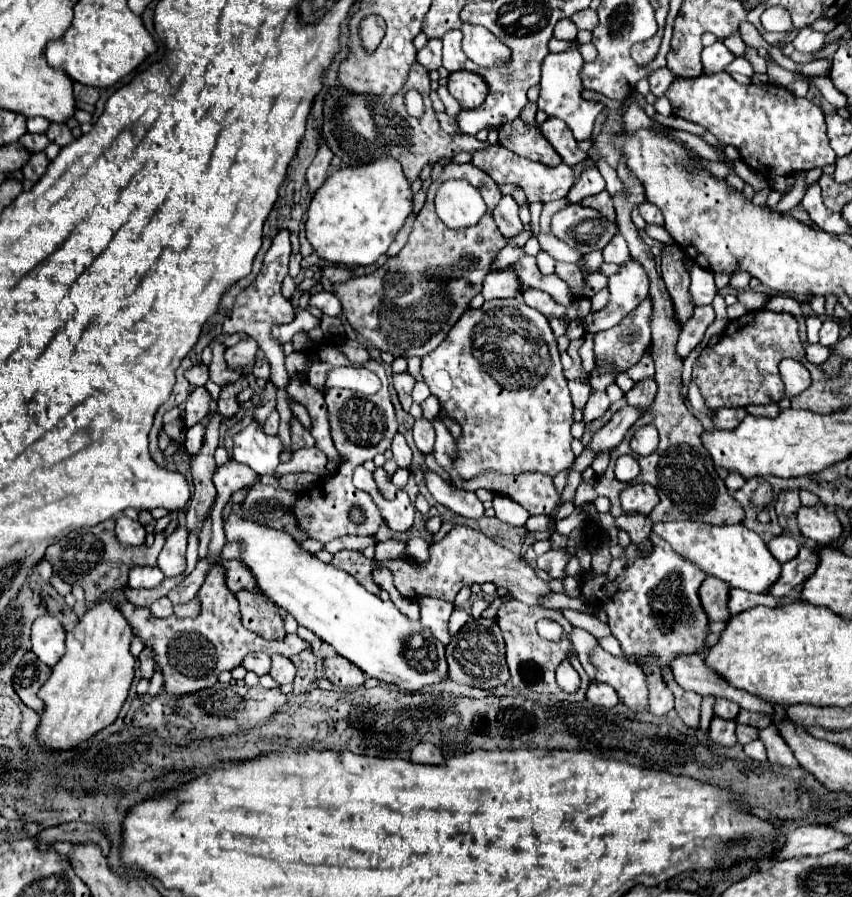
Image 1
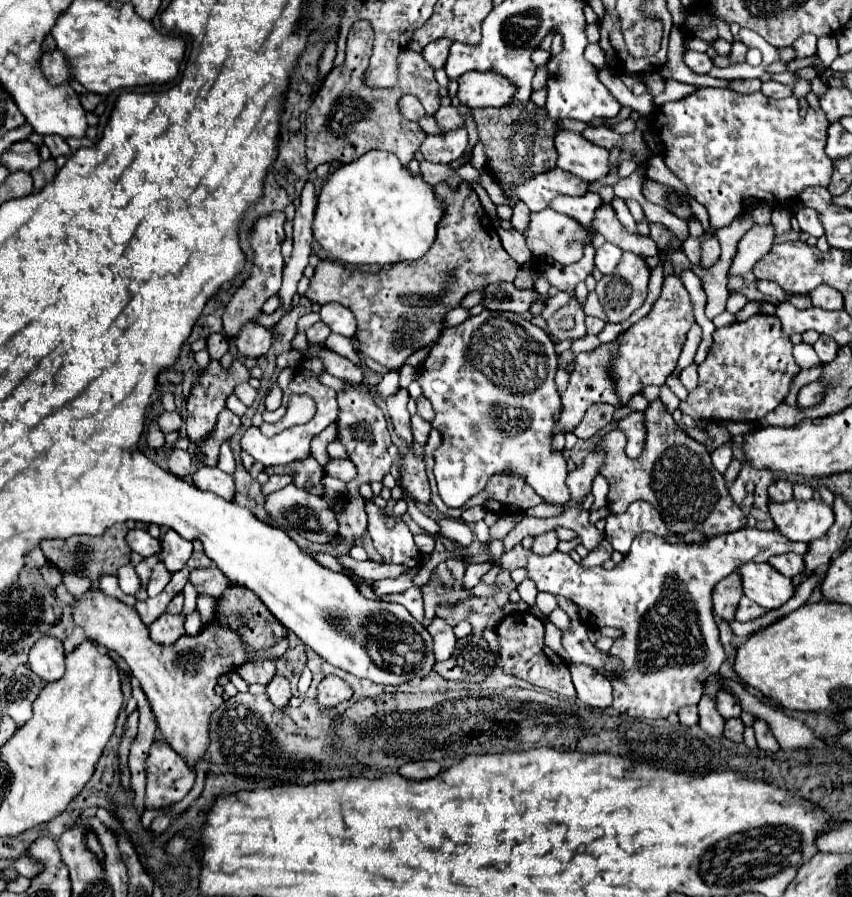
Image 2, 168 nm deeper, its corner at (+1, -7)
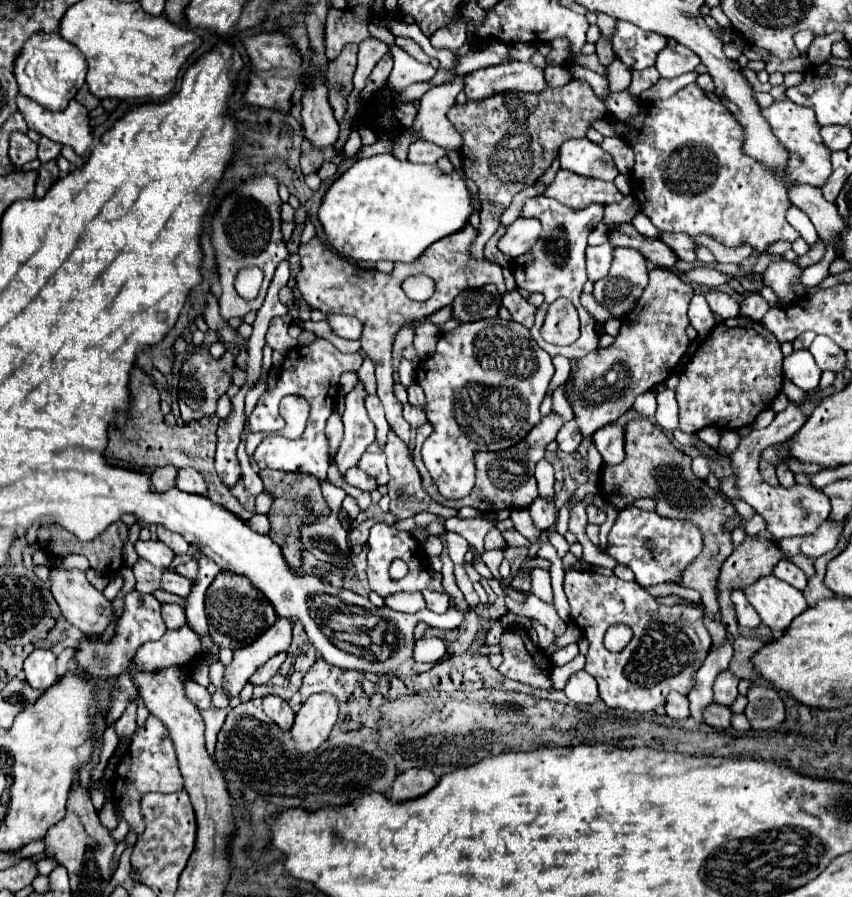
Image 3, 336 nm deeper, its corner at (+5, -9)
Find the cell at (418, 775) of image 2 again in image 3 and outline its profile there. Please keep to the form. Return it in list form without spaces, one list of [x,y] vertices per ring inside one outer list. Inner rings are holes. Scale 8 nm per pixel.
[[[422,768],[406,770],[406,772],[396,776],[396,780],[392,784],[390,800],[392,802],[404,802],[404,800],[420,798],[426,792],[430,792],[436,786],[436,782],[438,780],[430,770],[422,770]]]

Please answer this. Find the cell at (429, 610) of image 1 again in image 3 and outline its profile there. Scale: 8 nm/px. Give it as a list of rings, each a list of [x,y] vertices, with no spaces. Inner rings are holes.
[[[422,638],[414,646],[416,662],[438,662],[446,654],[446,646],[440,638]]]

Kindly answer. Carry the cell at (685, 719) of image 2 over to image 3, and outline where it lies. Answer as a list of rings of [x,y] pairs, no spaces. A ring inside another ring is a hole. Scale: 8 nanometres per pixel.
[[[668,694],[668,702],[666,702],[666,714],[672,718],[688,718],[690,710],[688,710],[688,698],[684,694]]]

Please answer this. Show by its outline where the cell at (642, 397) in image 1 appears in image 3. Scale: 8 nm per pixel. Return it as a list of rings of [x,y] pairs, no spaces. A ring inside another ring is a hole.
[[[608,424],[592,436],[598,452],[602,454],[602,468],[616,466],[624,460],[624,428],[618,424]]]

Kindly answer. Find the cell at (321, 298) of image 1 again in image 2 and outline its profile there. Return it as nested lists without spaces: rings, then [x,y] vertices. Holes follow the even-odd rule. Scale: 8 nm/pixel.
[[[336,302],[324,304],[322,310],[320,310],[320,318],[336,334],[352,338],[354,332],[356,332],[356,320],[354,320],[352,312],[348,308],[344,308],[342,304],[336,304]]]

